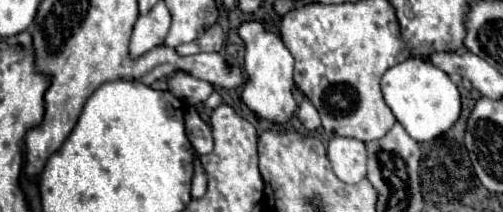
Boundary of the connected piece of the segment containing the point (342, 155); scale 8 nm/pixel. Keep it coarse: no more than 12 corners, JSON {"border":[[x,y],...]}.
{"border":[[332,138],[328,160],[346,184],[366,176],[366,148],[356,138]]}

